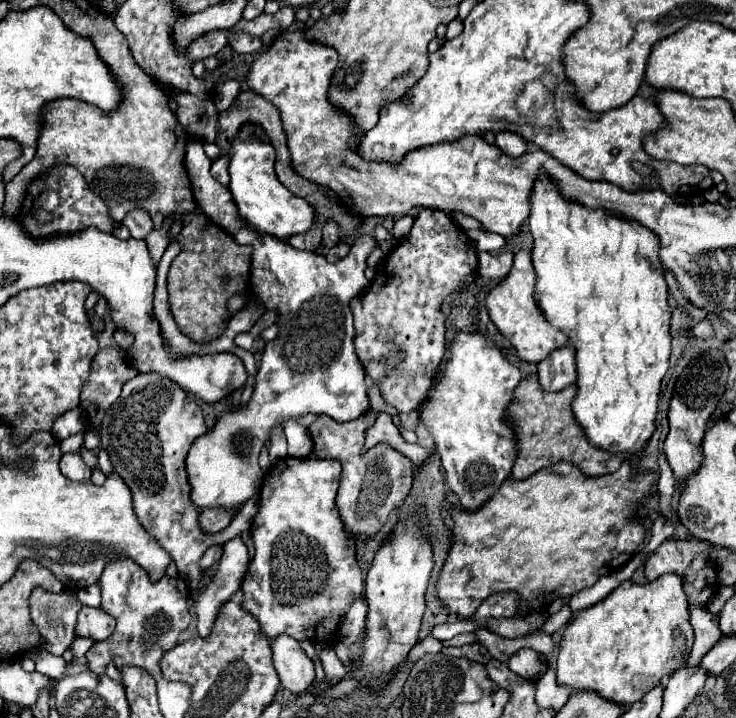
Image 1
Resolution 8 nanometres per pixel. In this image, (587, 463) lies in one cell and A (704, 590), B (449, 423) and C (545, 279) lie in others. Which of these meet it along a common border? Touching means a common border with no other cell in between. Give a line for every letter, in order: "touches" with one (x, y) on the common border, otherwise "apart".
A: apart
B: touches (515, 427)
C: touches (585, 431)

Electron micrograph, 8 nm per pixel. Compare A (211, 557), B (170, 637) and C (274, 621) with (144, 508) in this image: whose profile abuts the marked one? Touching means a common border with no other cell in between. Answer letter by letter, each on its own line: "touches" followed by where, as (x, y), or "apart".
A: touches (204, 553)
B: touches (185, 584)
C: touches (257, 513)

